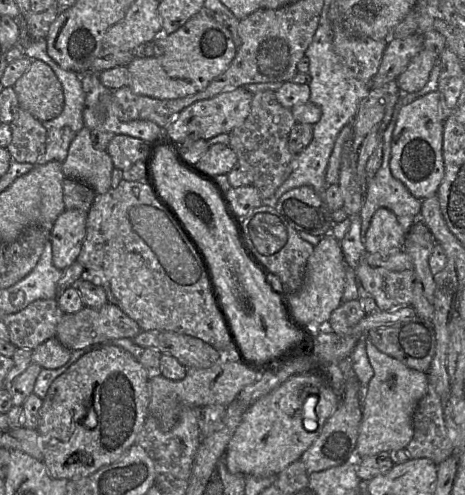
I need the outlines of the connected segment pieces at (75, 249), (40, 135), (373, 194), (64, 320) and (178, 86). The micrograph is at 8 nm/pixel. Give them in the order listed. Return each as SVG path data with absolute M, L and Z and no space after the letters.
M65 209L56 219L51 232L52 263L59 270L73 264L86 236L87 213Z
M19 108L9 125L12 138L7 150L12 159L19 163L36 164L46 149L47 131L43 124Z
M399 112L392 118L383 133L383 160L375 176L368 181L367 191L360 212L361 238L369 228L371 219L378 208L391 210L397 217L420 218L422 200L414 197L407 187L396 179L390 169L392 134Z
M107 302L98 309L84 306L76 313L64 313L56 327L56 338L71 351L94 348L119 338L132 339L141 332L139 325L118 306Z
M201 11L172 34L161 29L153 42L162 50L162 54L135 57L127 66L128 87L137 95L151 98L183 98L204 90L225 72L236 55L237 47L229 29L219 24L211 13L216 12Z

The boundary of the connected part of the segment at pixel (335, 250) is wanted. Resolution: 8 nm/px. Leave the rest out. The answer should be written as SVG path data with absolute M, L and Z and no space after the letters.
M325 235L306 264L305 277L297 292L289 293L289 303L295 318L308 331L326 326L331 313L342 303L346 281L346 262L338 241L333 235Z

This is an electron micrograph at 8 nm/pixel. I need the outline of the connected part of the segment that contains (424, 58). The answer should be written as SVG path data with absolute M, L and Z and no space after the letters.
M423 48L397 78L397 84L403 93L417 92L428 82L430 73L439 55Z

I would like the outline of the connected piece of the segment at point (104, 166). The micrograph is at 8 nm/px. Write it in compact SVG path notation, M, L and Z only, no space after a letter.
M83 127L72 140L66 159L62 162L62 171L66 178L79 180L90 186L96 194L104 194L111 188L111 174L114 165L106 150L94 147L91 130Z

